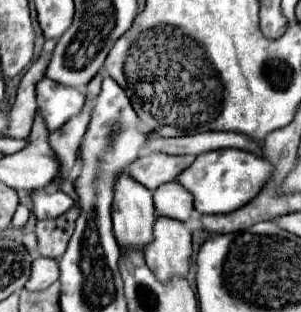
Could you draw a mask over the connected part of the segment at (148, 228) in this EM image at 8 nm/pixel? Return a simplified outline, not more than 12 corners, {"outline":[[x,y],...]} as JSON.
{"outline":[[123,172],[113,230],[121,250],[153,242],[151,192]]}

